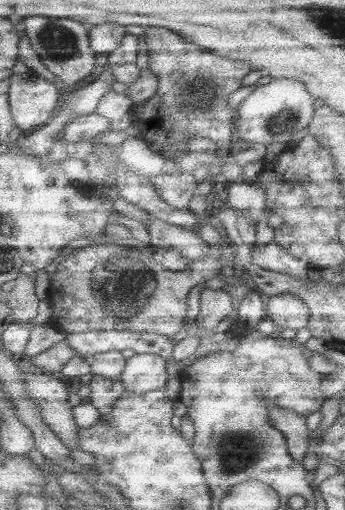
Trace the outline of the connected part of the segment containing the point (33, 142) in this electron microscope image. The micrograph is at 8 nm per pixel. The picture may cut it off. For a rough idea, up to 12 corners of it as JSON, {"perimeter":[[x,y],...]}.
{"perimeter":[[101,73],[83,89],[65,93],[61,111],[17,143],[31,157],[69,159],[59,141],[77,117],[97,113],[117,81]]}

